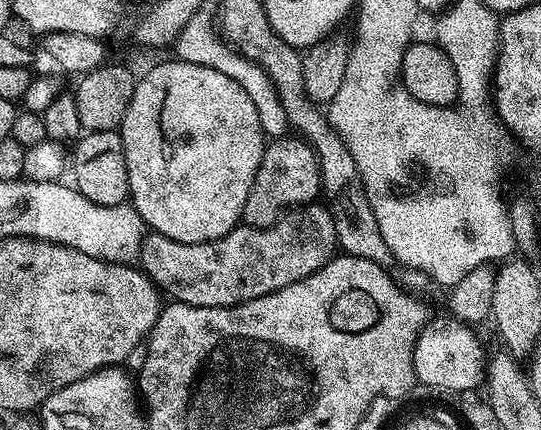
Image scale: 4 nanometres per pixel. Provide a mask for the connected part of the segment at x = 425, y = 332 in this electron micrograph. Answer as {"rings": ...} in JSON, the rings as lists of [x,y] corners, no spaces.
{"rings":[[[456,317],[430,318],[417,335],[413,350],[413,368],[420,386],[434,387],[437,391],[460,393],[480,388],[487,375],[487,354],[481,348],[472,326]]]}

